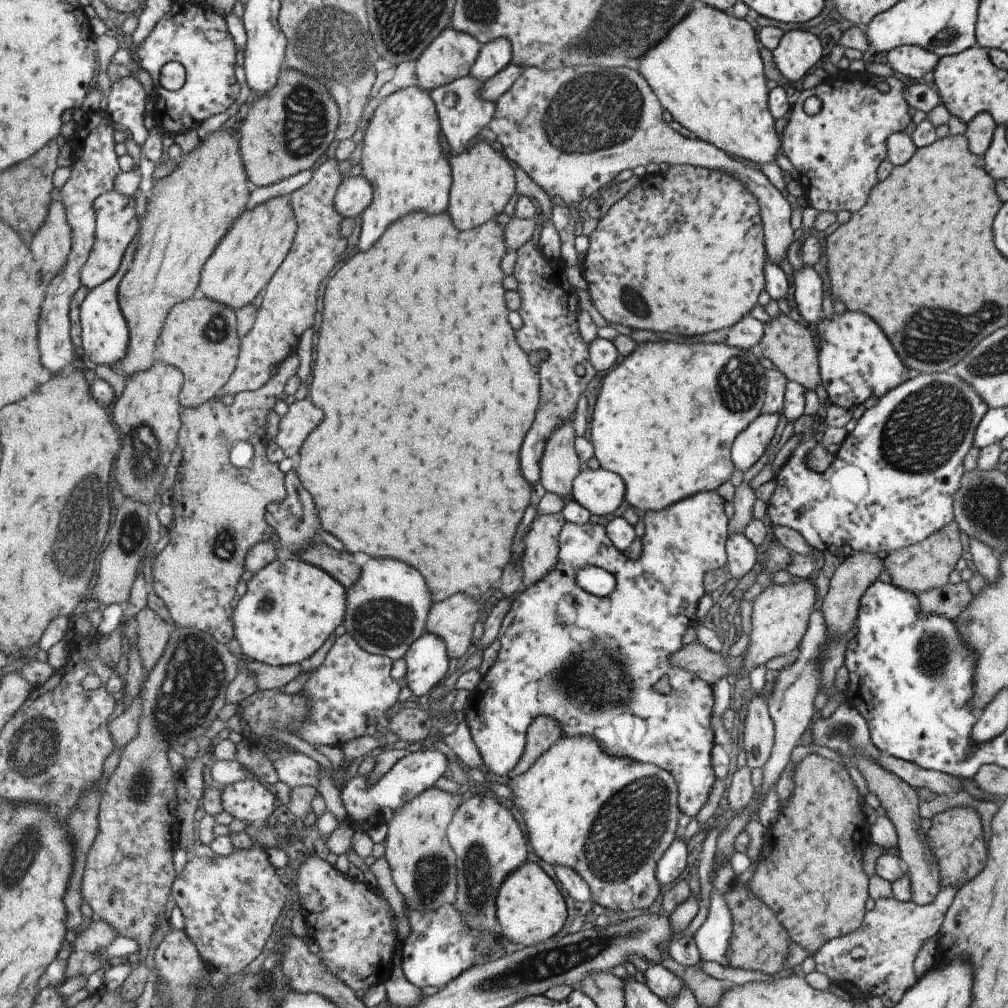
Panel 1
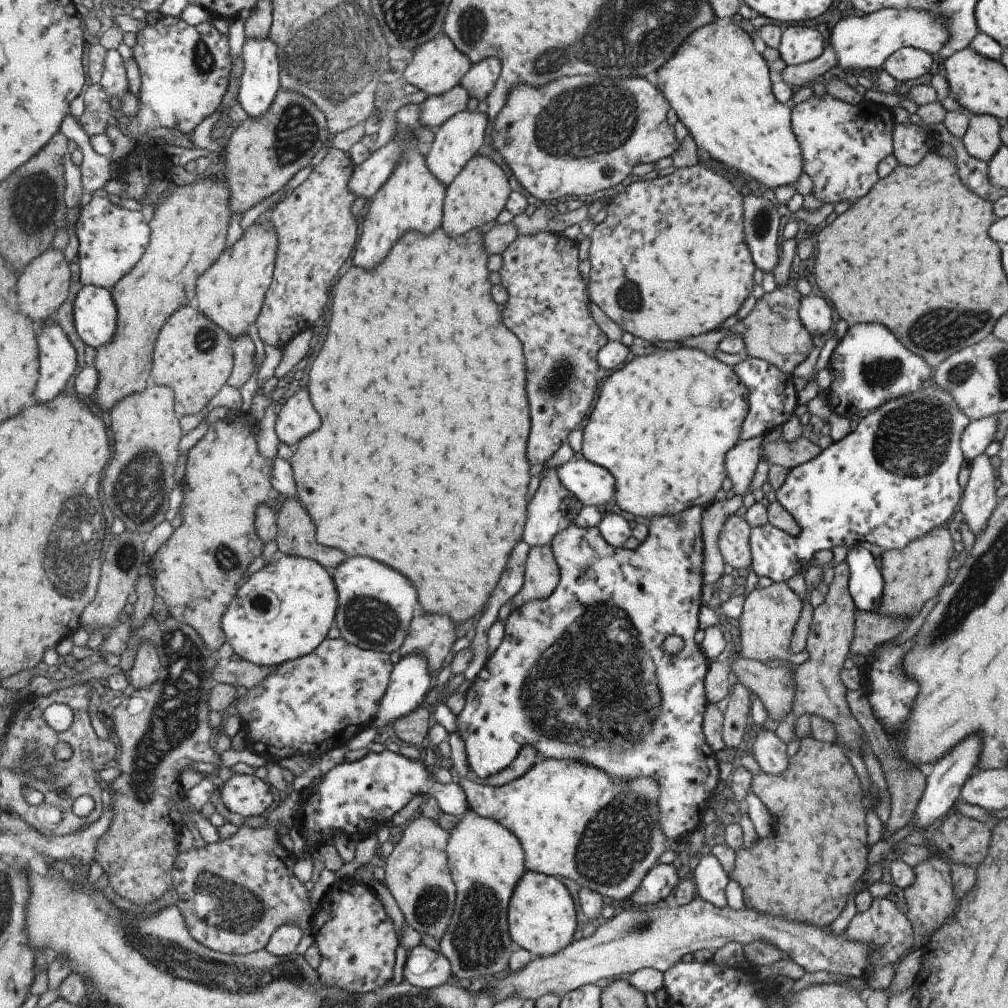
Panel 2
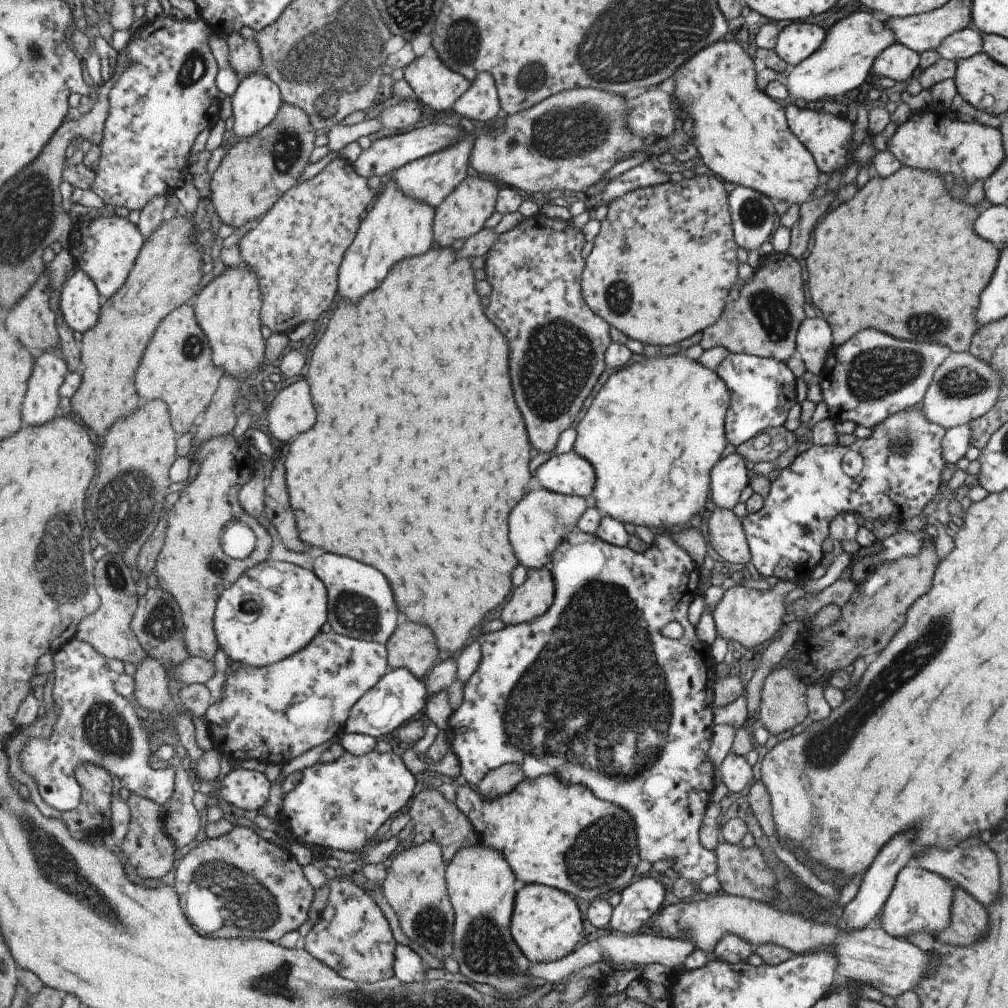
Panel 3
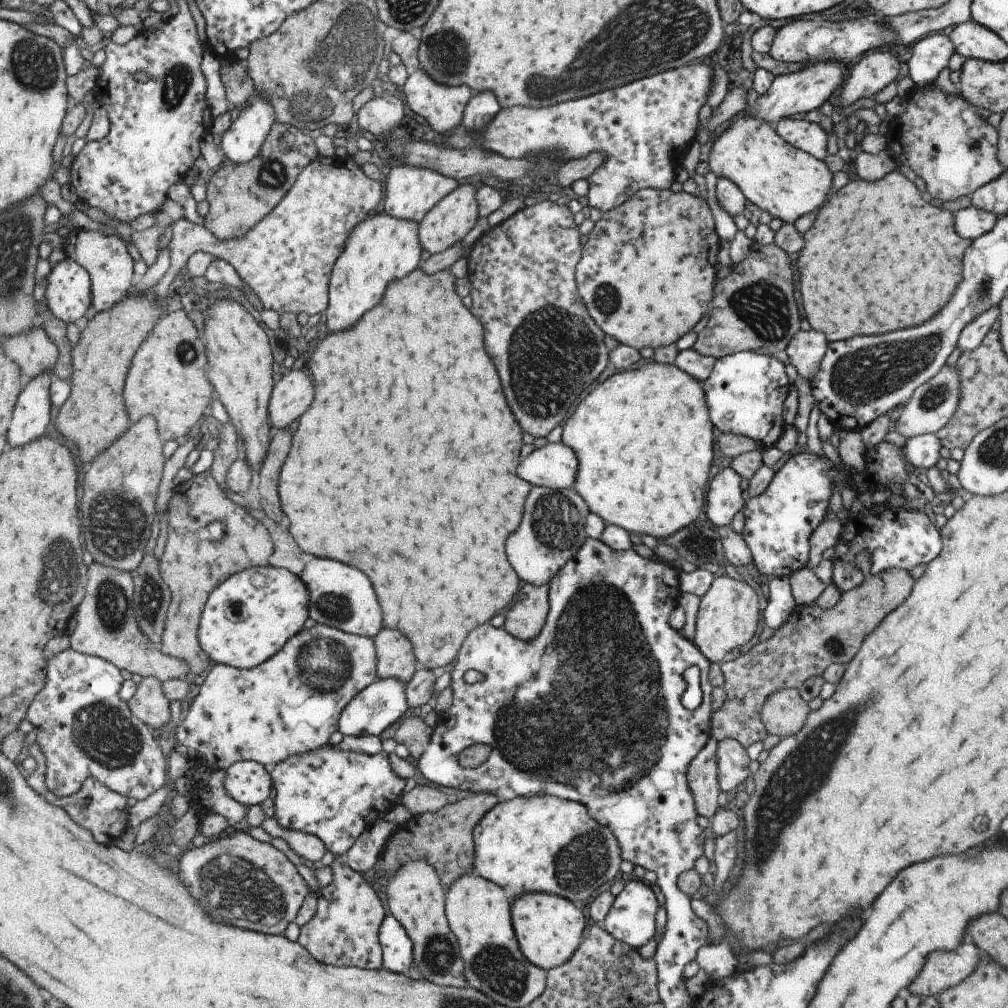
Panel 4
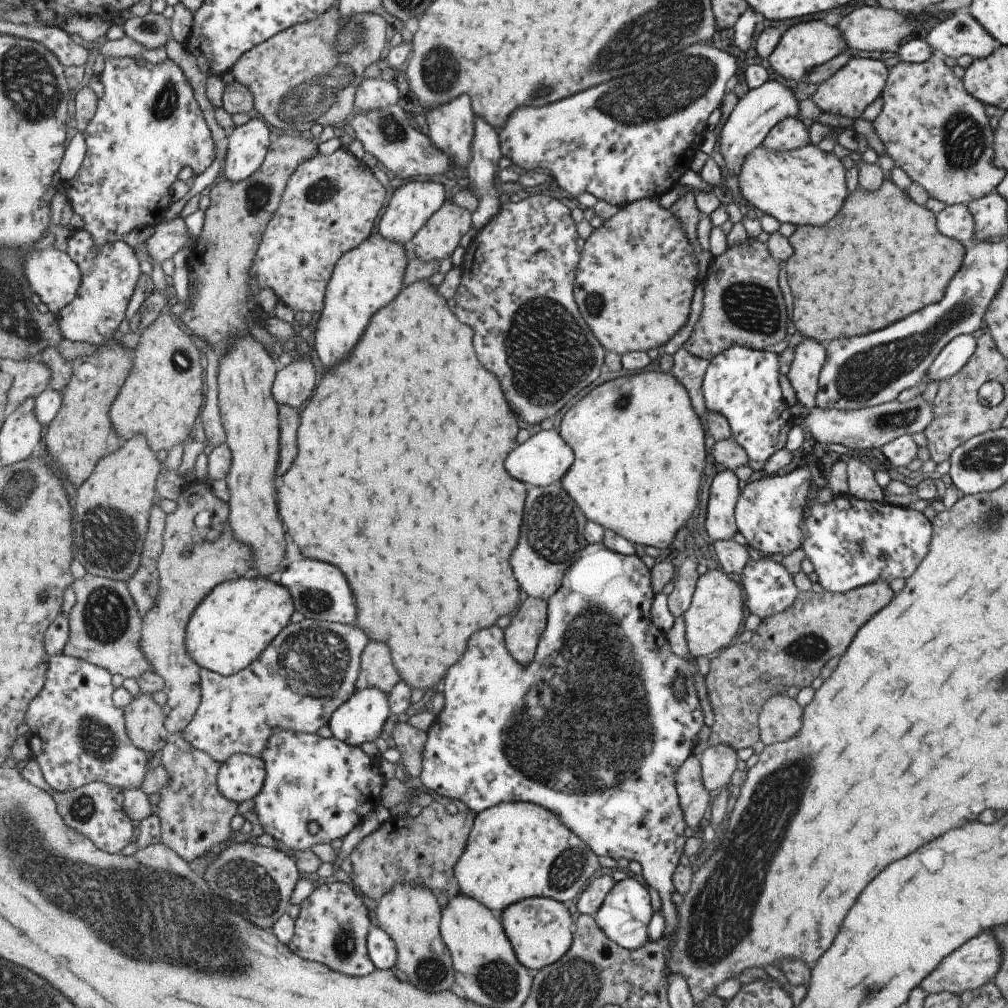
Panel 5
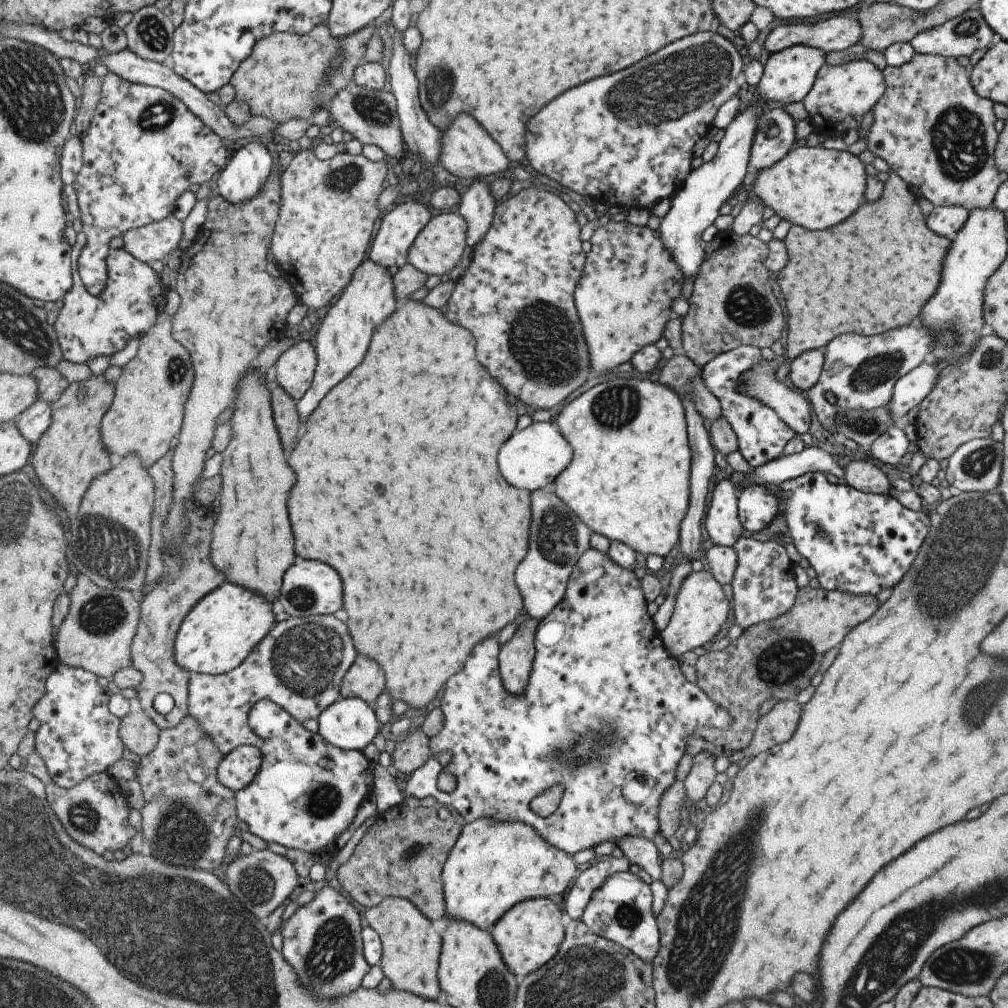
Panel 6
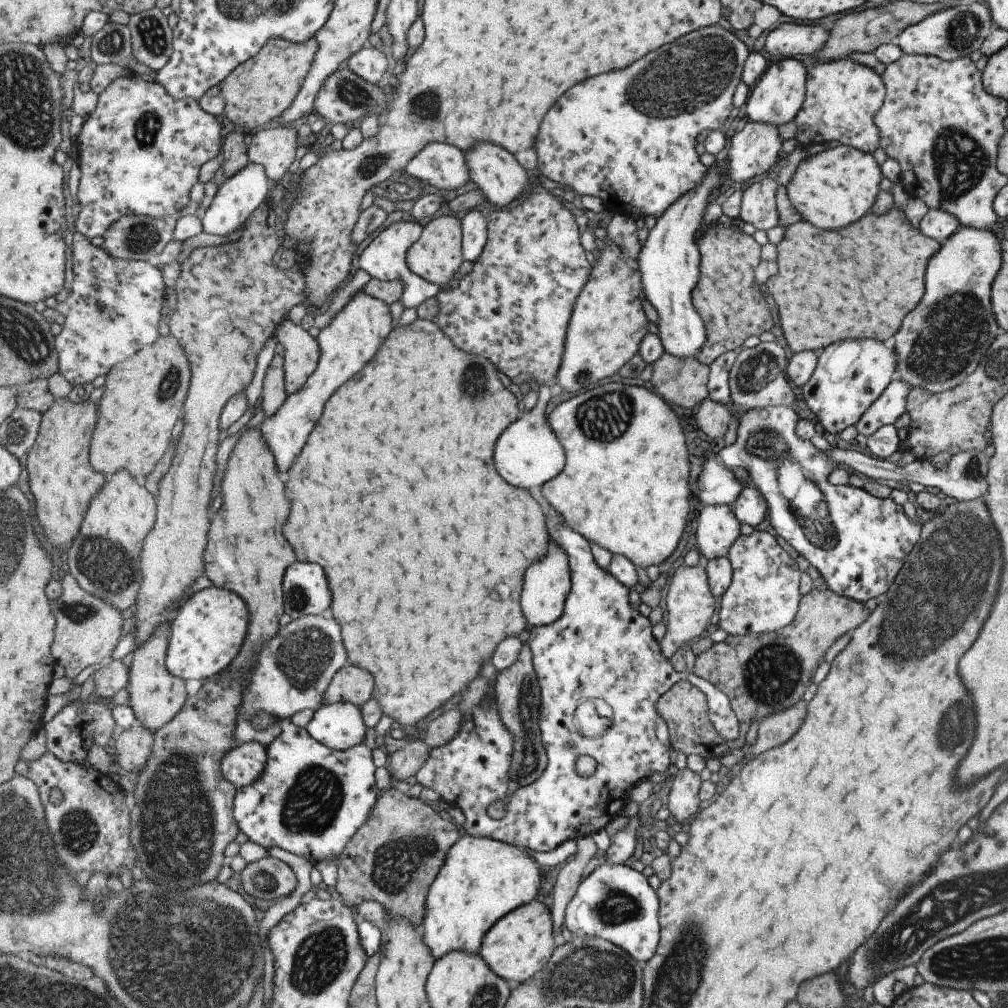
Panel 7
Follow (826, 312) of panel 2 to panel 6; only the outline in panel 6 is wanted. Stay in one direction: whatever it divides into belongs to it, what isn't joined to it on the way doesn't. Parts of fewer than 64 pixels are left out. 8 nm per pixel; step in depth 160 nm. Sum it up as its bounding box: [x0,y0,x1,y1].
[789,350,824,392]

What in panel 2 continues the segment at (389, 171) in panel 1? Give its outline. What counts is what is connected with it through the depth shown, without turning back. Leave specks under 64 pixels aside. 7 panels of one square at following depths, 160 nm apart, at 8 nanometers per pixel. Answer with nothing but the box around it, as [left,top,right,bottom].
[353,103,446,270]

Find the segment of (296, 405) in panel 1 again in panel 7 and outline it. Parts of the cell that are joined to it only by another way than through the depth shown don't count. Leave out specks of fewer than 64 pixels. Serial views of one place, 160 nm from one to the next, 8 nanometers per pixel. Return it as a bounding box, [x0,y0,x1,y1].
[275,318,322,395]

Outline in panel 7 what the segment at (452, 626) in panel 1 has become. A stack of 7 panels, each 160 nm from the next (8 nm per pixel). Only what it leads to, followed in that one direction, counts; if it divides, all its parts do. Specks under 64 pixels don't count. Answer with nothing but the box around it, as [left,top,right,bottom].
[326,666,375,706]

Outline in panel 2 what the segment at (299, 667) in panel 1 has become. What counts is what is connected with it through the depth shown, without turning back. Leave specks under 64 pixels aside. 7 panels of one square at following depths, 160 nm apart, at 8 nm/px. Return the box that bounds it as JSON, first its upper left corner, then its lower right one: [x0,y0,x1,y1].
[214,659,278,690]

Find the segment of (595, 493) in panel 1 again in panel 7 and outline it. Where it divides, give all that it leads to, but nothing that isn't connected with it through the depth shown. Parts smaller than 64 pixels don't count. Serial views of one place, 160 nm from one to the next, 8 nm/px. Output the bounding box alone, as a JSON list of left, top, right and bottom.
[493,384,565,490]

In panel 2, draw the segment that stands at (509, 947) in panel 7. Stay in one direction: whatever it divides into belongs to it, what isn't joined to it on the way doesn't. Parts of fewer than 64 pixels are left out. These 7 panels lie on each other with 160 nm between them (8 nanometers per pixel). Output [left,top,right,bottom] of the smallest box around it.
[506,870,575,957]

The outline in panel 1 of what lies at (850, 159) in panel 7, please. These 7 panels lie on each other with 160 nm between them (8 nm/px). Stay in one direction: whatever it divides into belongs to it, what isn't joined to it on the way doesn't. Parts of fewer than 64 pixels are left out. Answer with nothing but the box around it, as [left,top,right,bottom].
[633,2,780,165]

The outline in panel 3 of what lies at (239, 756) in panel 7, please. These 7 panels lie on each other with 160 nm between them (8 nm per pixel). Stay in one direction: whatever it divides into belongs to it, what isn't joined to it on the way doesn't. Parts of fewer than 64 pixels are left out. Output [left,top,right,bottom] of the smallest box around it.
[221,769,271,812]

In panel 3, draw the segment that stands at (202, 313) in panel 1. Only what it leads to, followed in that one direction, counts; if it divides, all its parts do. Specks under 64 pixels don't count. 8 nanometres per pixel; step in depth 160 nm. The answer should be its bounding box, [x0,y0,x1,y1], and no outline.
[136,303,226,436]

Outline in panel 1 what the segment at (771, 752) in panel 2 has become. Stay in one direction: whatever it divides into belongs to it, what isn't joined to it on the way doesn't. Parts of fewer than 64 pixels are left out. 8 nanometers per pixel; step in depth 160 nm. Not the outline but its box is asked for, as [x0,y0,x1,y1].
[741,696,774,770]

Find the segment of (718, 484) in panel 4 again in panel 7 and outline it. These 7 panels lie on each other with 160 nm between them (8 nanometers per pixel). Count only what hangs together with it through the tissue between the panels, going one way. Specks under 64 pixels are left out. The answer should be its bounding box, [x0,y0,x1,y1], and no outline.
[695,505,740,561]

